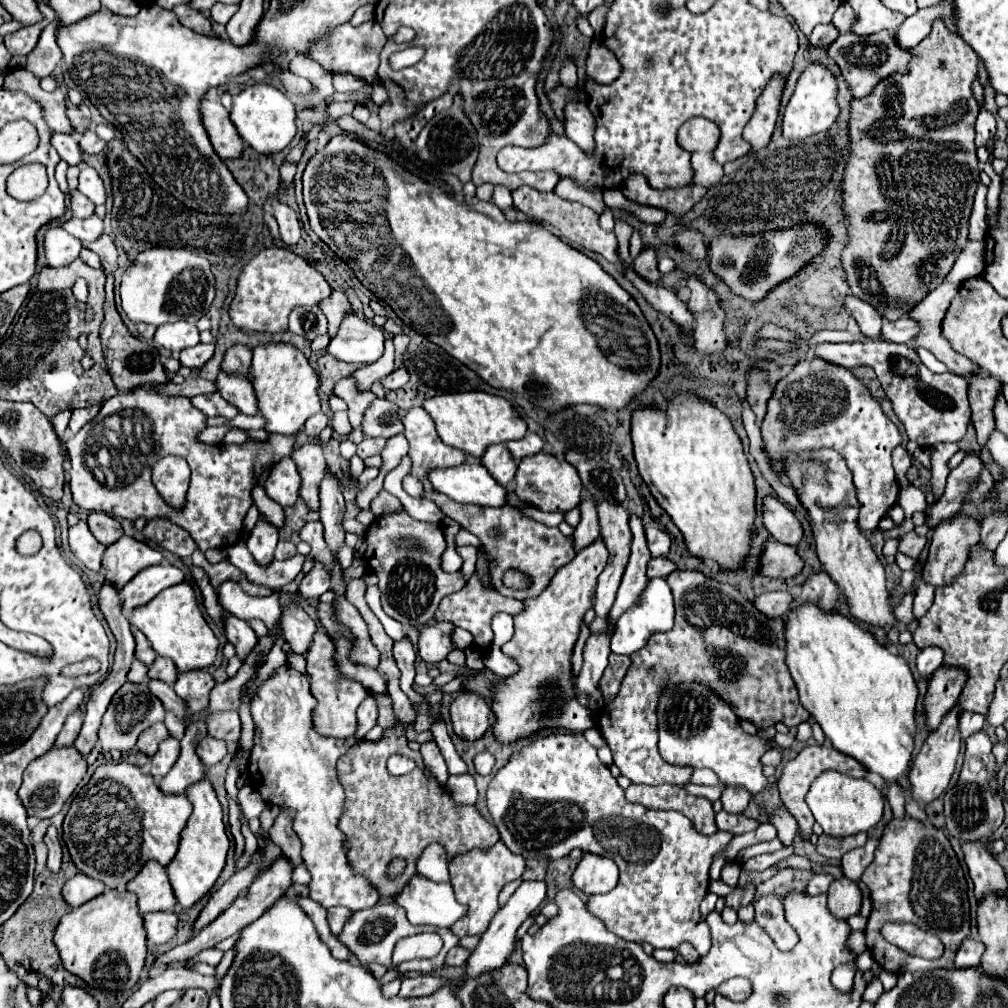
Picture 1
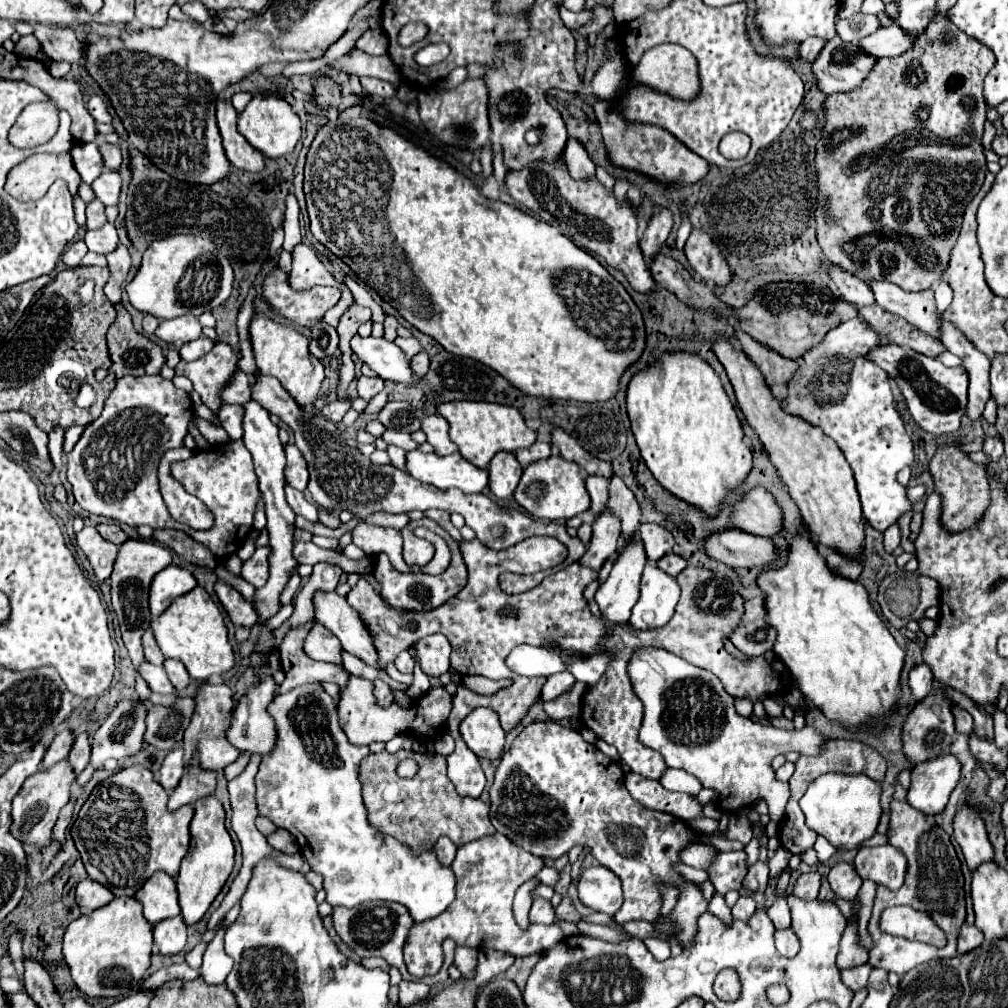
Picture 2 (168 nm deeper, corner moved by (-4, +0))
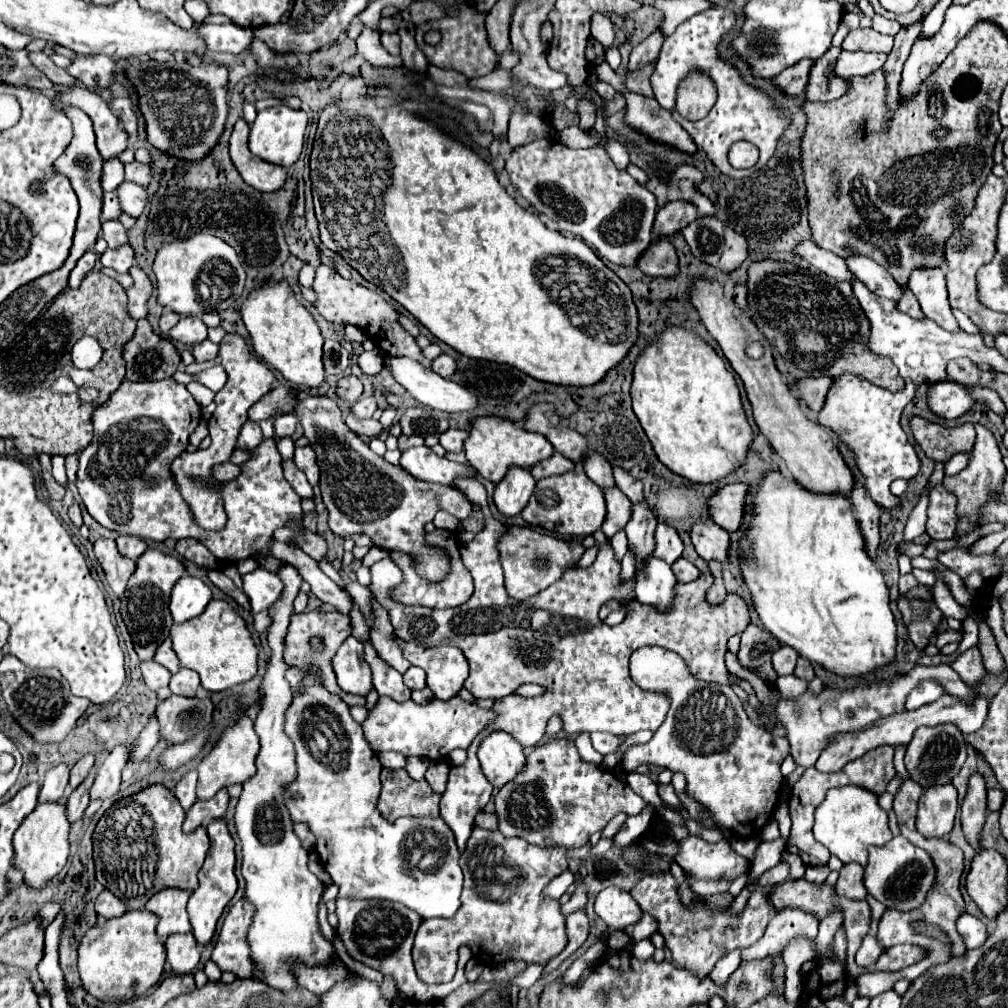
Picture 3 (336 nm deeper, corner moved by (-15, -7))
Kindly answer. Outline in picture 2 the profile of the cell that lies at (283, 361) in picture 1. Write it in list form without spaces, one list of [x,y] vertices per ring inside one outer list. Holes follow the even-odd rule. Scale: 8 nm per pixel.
[[[258,315],[256,321],[250,323],[250,341],[252,341],[258,371],[264,375],[276,377],[302,409],[312,407],[316,403],[320,387],[324,383],[324,365],[320,359],[316,359],[310,353],[308,339],[292,327],[272,323],[268,317]]]

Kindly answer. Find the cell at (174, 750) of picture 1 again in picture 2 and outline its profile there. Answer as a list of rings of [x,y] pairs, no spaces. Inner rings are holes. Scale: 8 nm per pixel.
[[[176,747],[166,755],[166,759],[160,767],[160,785],[166,791],[172,791],[178,785],[182,771],[184,771],[184,751],[182,751],[182,747]]]

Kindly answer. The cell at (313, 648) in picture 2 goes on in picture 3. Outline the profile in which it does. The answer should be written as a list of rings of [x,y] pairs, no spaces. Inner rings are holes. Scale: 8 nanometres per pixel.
[[[349,636],[337,650],[333,658],[333,670],[343,692],[367,696],[373,690],[371,668],[365,660],[363,644],[355,636]]]

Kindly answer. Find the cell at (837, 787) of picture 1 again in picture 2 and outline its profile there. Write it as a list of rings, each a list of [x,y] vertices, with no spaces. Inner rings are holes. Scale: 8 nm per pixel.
[[[824,773],[816,777],[800,799],[800,807],[806,815],[806,823],[818,835],[826,837],[834,847],[858,849],[860,843],[876,833],[882,809],[880,809],[880,783],[864,775]]]

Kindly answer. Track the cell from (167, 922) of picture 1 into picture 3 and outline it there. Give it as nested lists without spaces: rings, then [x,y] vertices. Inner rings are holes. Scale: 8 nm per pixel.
[[[175,934],[165,942],[167,964],[177,974],[191,974],[201,964],[201,946],[193,934]]]

